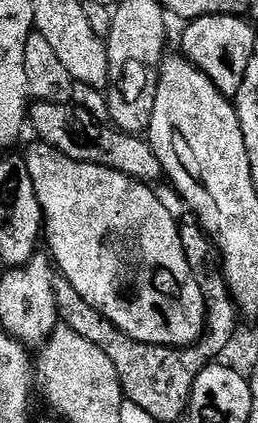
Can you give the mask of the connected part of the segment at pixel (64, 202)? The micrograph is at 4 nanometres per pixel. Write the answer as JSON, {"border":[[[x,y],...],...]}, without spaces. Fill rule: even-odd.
{"border":[[[33,140],[26,150],[23,150],[23,157],[27,164],[27,172],[31,172],[31,184],[35,184],[35,196],[41,205],[41,217],[43,219],[43,234],[49,237],[48,253],[59,271],[60,277],[65,278],[95,308],[104,318],[111,320],[115,328],[122,330],[131,340],[139,340],[143,344],[152,346],[191,346],[201,341],[201,333],[205,330],[205,301],[203,292],[197,283],[197,277],[193,274],[191,264],[187,264],[187,256],[183,252],[183,240],[179,240],[179,222],[159,204],[159,196],[152,185],[144,182],[136,182],[134,178],[128,178],[123,172],[115,172],[106,166],[99,164],[87,164],[79,160],[71,160],[71,156],[63,156],[55,148],[40,140]]]}

